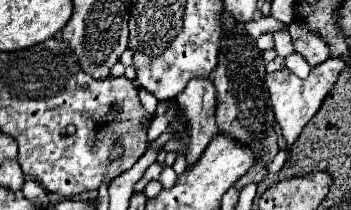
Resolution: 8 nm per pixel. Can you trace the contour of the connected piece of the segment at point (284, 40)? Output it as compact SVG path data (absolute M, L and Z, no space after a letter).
M277 32L277 34L273 34L273 38L275 38L275 50L277 50L277 54L287 58L293 52L293 42L291 42L289 32Z

